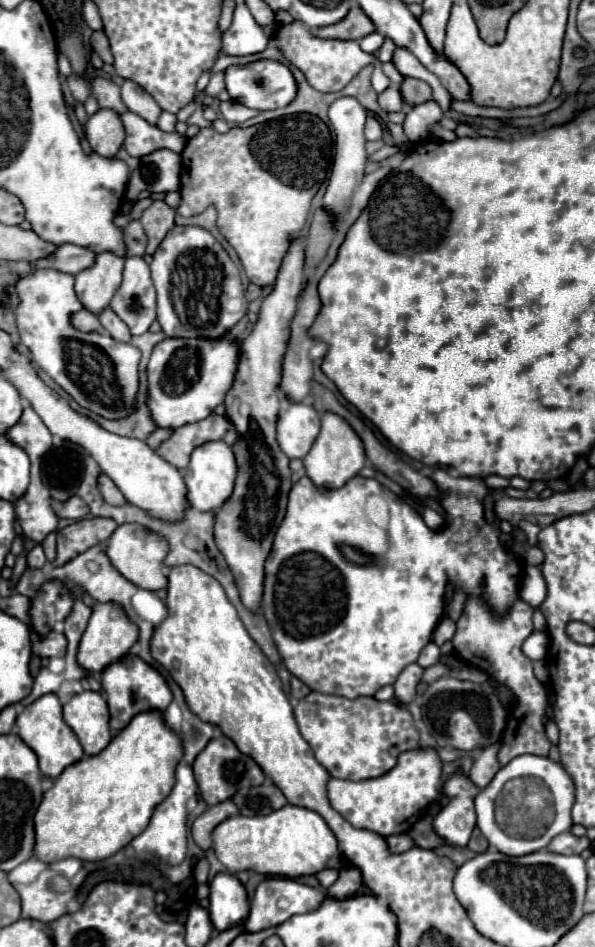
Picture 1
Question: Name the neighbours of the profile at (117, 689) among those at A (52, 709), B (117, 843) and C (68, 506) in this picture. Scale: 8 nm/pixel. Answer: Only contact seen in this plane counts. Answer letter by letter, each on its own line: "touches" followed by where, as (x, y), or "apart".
A: apart
B: touches (135, 716)
C: apart

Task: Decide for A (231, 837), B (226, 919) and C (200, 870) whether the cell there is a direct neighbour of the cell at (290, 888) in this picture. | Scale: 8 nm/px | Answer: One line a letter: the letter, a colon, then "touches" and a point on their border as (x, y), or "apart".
A: touches (281, 876)
B: touches (248, 912)
C: apart

